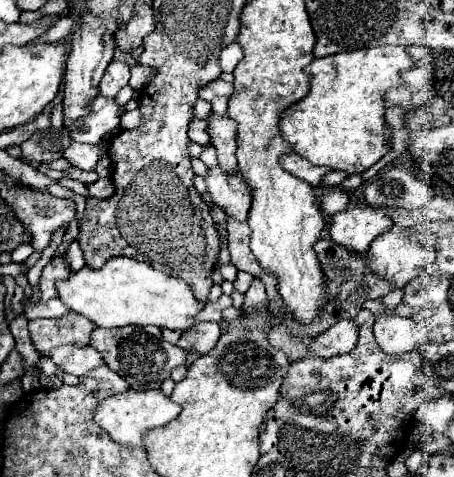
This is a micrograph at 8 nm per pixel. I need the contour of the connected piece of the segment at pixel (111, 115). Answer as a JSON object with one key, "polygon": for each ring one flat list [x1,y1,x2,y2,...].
{"polygon":[[96,97,92,101,92,115,88,115,88,119,80,119,80,123,76,123,76,131,70,131,70,139,76,143,98,145,100,139,106,133,110,133,118,123,120,123,120,119,118,119,116,101,108,99,108,97]]}

